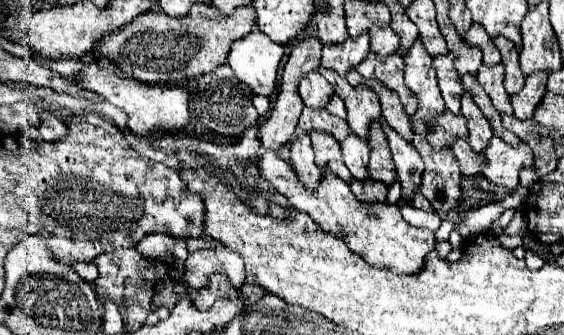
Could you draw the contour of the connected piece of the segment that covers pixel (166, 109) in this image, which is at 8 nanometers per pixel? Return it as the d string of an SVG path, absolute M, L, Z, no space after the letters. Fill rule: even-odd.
M90 62L84 70L80 70L74 78L74 84L96 92L116 108L124 110L128 114L128 128L144 138L156 138L156 130L180 130L188 124L188 90L182 86L170 86L170 84L148 84L134 78L122 78L116 76L116 72L110 72L106 68L100 68L98 62Z

